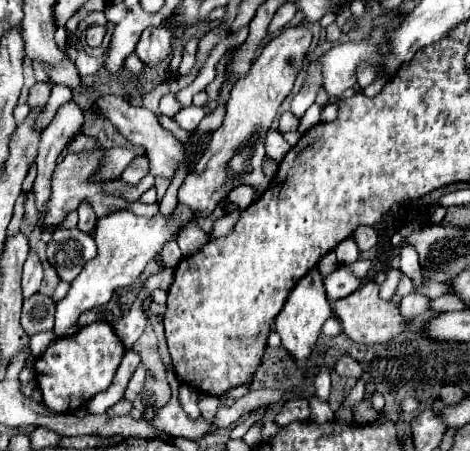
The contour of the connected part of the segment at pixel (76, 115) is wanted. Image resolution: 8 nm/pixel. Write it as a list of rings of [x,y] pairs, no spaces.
[[[69,102],[63,104],[53,118],[53,122],[43,130],[41,142],[39,142],[39,154],[37,154],[37,178],[33,182],[35,192],[35,206],[39,212],[37,226],[43,228],[43,218],[47,212],[47,202],[51,196],[51,174],[55,170],[55,160],[63,152],[69,138],[73,138],[83,124],[83,112],[79,104]]]

